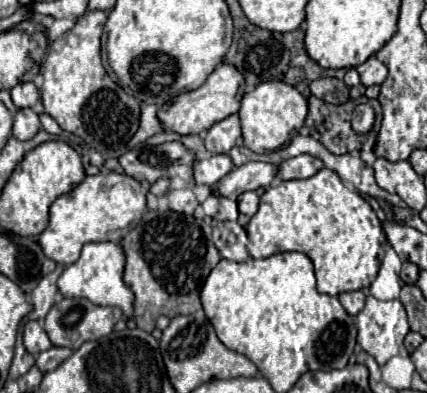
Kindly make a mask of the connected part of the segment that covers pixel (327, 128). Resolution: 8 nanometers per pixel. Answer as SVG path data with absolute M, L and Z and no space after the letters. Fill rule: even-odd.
M310 97L308 103L310 103L310 111L308 111L308 117L306 117L306 129L308 129L308 133L310 133L314 139L318 139L328 151L332 151L332 153L336 153L336 155L342 155L342 153L350 153L350 151L356 151L356 149L358 149L358 151L362 151L362 149L372 151L372 149L374 149L376 133L378 133L380 121L382 121L380 103L378 103L376 99L370 99L370 101L368 101L366 97L360 97L360 99L350 99L350 101L346 101L346 103L340 103L340 105L332 105L332 103L326 103L326 101L318 99L318 97ZM362 101L374 105L374 117L376 117L376 121L374 121L374 127L368 131L368 135L366 135L366 133L356 133L356 131L352 129L352 125L350 125L352 109L354 109L358 103L362 103Z

